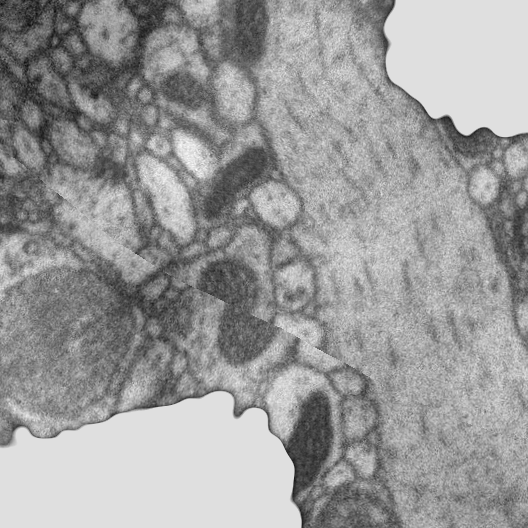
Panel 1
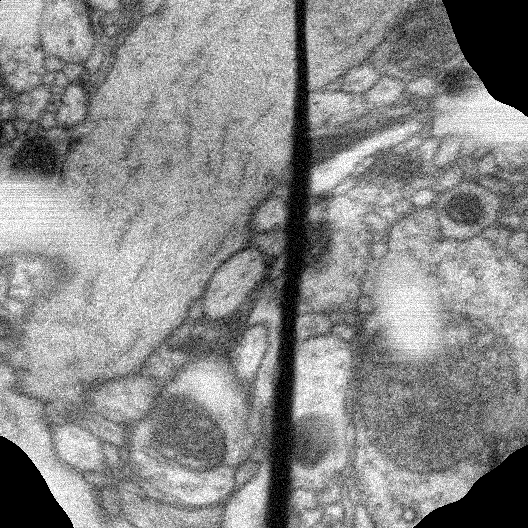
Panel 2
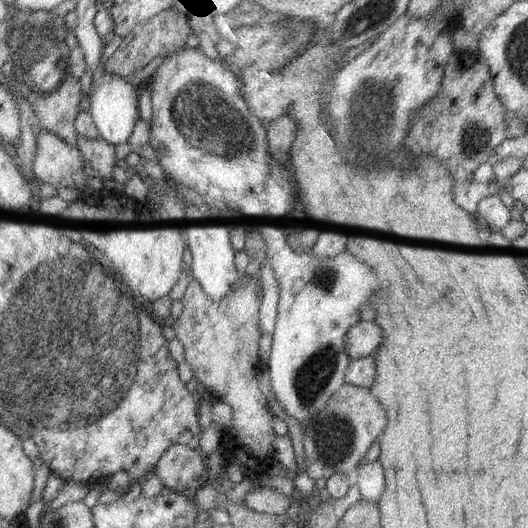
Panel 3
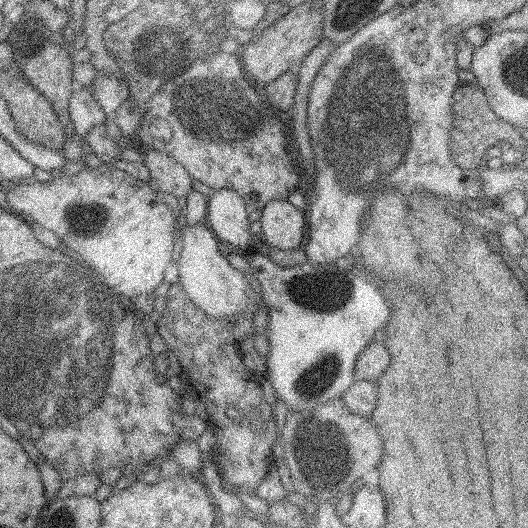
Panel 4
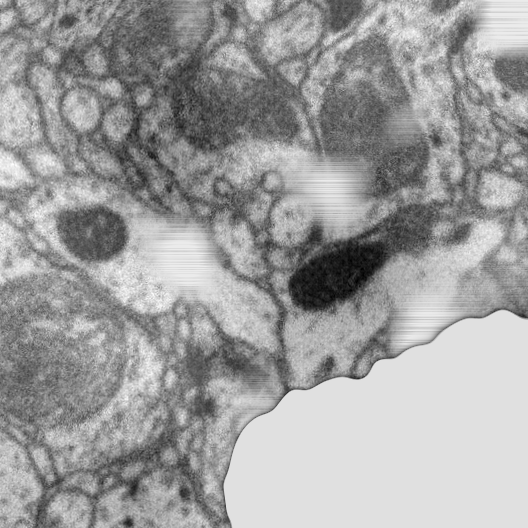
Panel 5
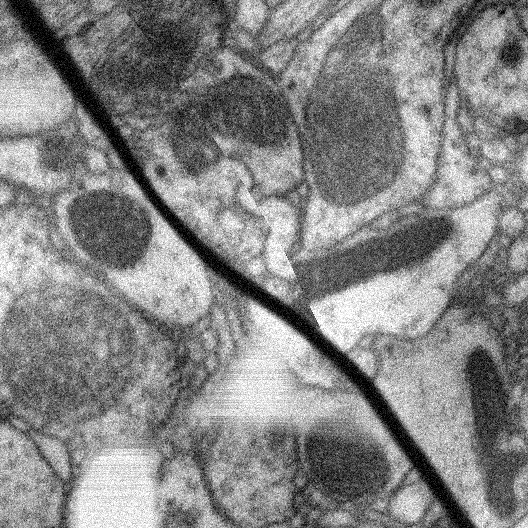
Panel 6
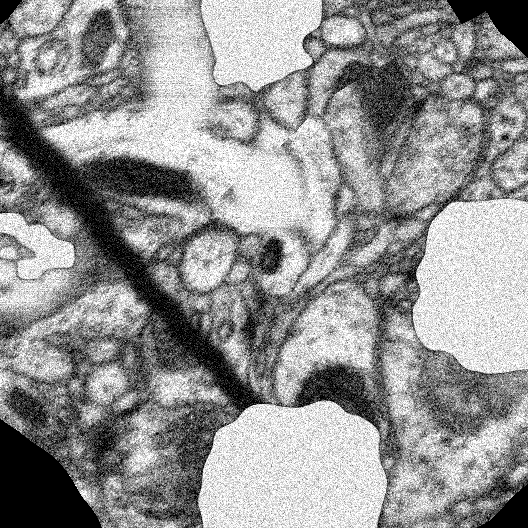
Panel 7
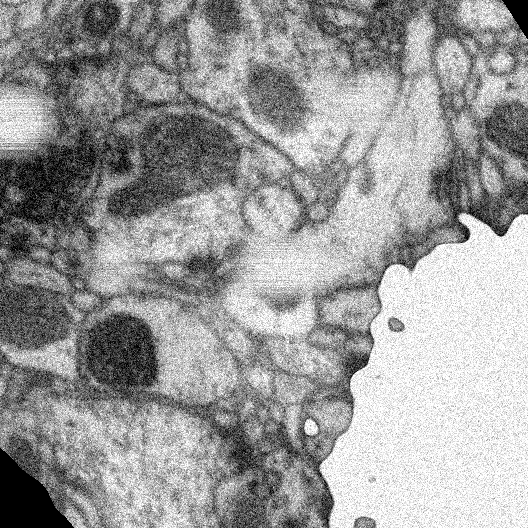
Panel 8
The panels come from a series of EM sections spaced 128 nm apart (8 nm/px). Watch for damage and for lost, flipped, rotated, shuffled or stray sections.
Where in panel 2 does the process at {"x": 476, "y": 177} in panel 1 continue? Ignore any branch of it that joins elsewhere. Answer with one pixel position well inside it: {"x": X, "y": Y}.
{"x": 72, "y": 107}

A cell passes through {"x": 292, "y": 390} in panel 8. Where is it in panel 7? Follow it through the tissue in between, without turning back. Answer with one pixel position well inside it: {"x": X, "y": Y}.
{"x": 370, "y": 100}

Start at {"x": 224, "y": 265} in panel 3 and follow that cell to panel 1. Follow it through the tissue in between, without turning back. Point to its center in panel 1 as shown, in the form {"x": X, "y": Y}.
{"x": 172, "y": 203}

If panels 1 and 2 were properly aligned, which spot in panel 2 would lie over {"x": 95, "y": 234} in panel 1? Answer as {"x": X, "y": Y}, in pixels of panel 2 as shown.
{"x": 332, "y": 431}

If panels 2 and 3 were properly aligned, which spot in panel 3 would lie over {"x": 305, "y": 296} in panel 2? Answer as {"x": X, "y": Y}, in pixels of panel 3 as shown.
{"x": 199, "y": 293}

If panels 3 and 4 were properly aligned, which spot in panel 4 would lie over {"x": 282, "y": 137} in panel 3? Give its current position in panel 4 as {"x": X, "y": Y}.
{"x": 271, "y": 110}

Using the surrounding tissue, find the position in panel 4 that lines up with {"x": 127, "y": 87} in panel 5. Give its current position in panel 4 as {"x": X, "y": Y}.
{"x": 131, "y": 97}

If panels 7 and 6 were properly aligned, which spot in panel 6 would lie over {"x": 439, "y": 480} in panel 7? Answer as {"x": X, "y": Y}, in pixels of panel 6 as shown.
{"x": 7, "y": 269}

